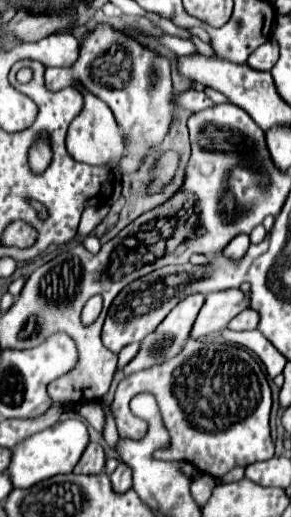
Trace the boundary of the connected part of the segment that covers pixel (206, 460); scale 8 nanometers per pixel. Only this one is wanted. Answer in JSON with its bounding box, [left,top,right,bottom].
[111,339,275,477]

